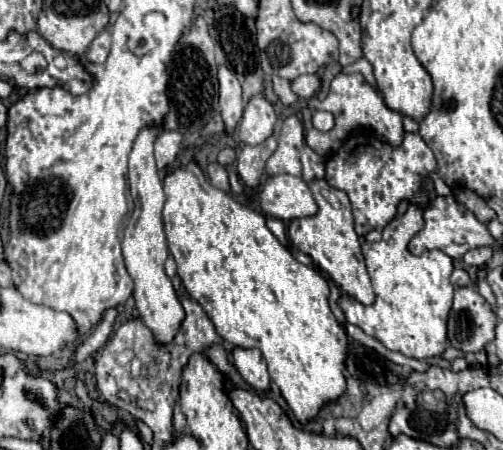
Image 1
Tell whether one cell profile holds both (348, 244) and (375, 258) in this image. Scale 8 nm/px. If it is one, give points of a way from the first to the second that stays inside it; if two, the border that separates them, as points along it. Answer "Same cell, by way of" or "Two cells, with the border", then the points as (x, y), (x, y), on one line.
Two cells, with the border (342, 293), (354, 297), (354, 299), (357, 299), (364, 305), (371, 305), (375, 301), (375, 293), (361, 245)

